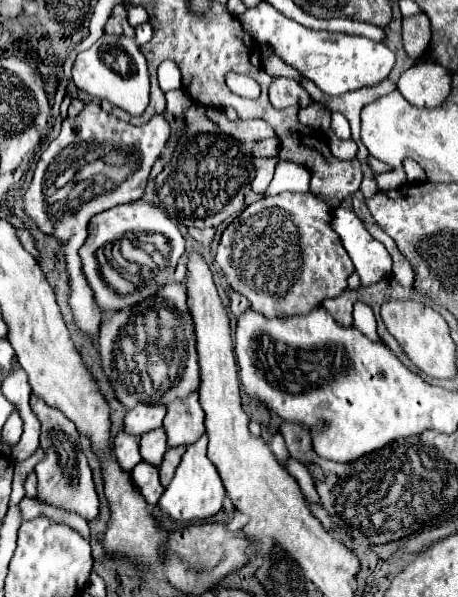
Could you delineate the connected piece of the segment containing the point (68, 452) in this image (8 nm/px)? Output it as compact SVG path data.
M34 401L32 411L42 423L40 447L46 453L46 457L34 469L38 475L38 501L66 511L74 511L84 519L94 519L98 515L98 495L94 489L86 455L80 449L80 435L76 431L76 425L60 409L50 405L42 405Z

